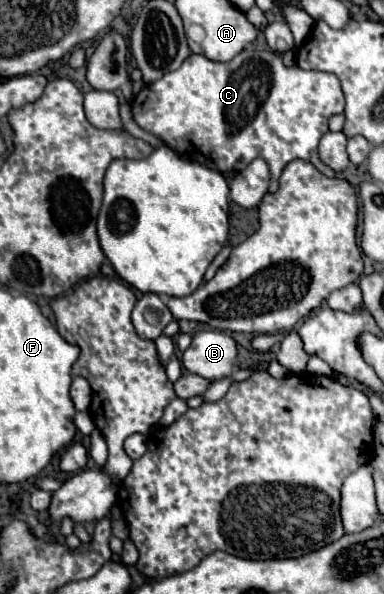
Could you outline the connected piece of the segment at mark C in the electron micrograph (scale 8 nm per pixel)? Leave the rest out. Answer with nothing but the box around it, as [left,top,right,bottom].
[132,47,344,193]

